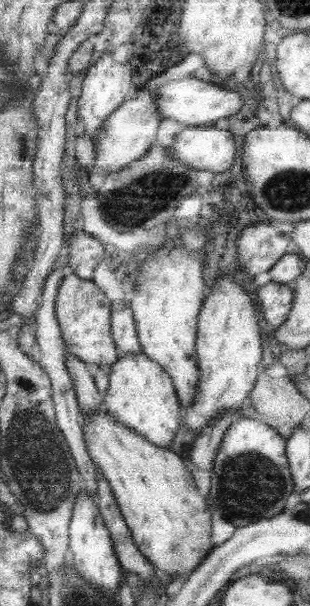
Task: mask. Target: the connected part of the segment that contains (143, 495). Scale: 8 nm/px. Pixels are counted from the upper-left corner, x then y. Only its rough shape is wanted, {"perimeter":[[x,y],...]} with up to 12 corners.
{"perimeter":[[66,352],[119,563],[147,586],[211,548],[187,460],[100,414]]}

